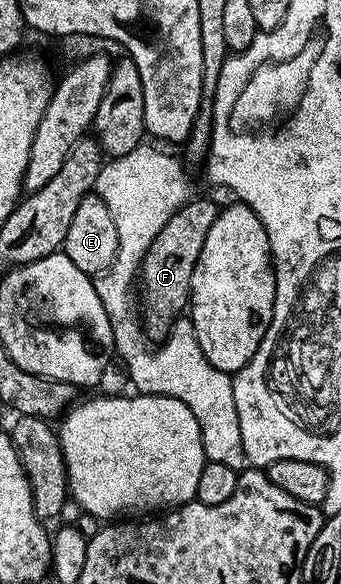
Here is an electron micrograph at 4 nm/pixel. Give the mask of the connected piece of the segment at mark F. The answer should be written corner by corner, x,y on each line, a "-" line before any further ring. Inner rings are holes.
189,198
172,214
170,221
162,225
162,233
154,237
146,257
140,263
138,299
142,304
145,332
153,340
167,339
173,323
181,318
183,311
180,310
189,306
194,265
198,265
198,253
202,253
202,245
206,245
206,233
210,233
210,225
214,225
220,213
221,208
216,207
212,199

